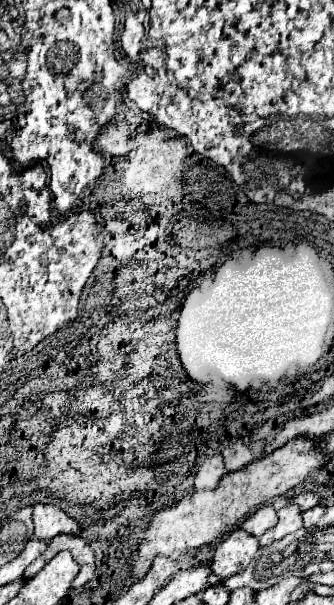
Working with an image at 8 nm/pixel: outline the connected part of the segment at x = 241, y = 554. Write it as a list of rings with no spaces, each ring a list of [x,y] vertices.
[[[236,529],[228,533],[216,547],[216,553],[212,557],[212,573],[218,579],[226,579],[228,575],[244,571],[258,549],[260,549],[258,539],[248,535],[246,531]]]

